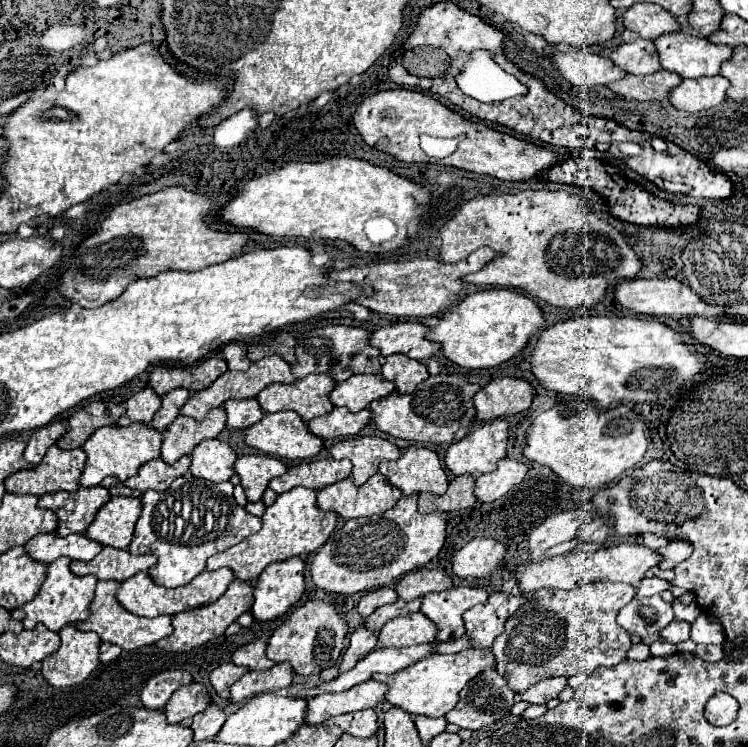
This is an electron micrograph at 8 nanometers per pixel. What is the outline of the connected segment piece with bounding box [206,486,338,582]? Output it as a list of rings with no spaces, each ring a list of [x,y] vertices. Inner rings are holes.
[[[296,486],[276,498],[272,506],[266,508],[262,516],[262,528],[254,536],[244,538],[240,544],[208,558],[206,570],[218,570],[222,566],[232,568],[234,574],[246,582],[256,580],[266,566],[272,562],[282,562],[292,556],[308,556],[324,544],[338,526],[336,512],[324,512],[316,506],[316,490]]]

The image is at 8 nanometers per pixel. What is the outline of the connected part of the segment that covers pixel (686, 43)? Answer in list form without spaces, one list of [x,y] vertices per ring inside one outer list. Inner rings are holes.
[[[688,32],[664,34],[654,44],[662,68],[678,72],[682,78],[718,76],[722,62],[732,58],[730,46],[712,44],[710,40]]]

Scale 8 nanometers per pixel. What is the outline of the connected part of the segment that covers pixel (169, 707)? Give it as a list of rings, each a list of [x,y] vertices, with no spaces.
[[[188,684],[184,688],[178,688],[172,694],[172,700],[164,706],[164,714],[168,722],[176,724],[182,722],[184,718],[190,718],[202,710],[206,710],[212,702],[212,696],[204,684]]]

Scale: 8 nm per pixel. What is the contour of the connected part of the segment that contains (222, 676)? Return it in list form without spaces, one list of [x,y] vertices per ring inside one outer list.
[[[228,662],[228,664],[218,666],[218,668],[210,674],[210,682],[212,682],[214,690],[220,694],[220,692],[228,690],[228,688],[230,688],[240,676],[244,676],[246,672],[248,672],[248,668],[244,668],[244,666],[236,666],[236,664]]]

